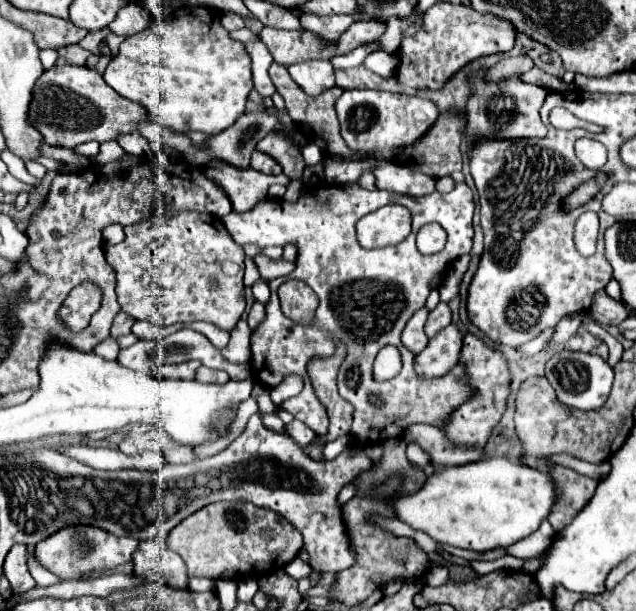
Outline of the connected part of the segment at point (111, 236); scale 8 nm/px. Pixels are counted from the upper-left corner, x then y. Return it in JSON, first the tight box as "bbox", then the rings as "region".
{"bbox":[102,224,124,246],"region":[[[112,224],[107,226],[102,231],[102,236],[106,246],[114,246],[118,244],[120,240],[124,240],[124,232],[122,232],[122,226],[120,224]]]}

